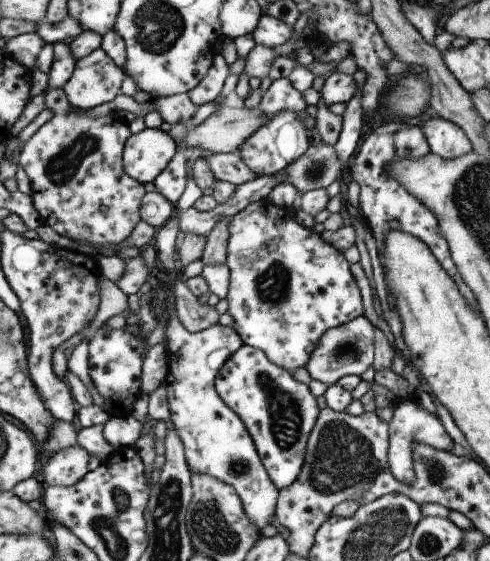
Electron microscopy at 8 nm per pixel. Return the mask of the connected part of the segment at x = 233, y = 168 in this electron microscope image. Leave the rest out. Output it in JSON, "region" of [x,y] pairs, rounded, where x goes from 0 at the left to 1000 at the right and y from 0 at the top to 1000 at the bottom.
{"region":[[[488,267],[465,275],[420,275],[418,280],[439,319],[476,326],[480,332],[527,319],[527,312],[518,312],[498,291]]]}

